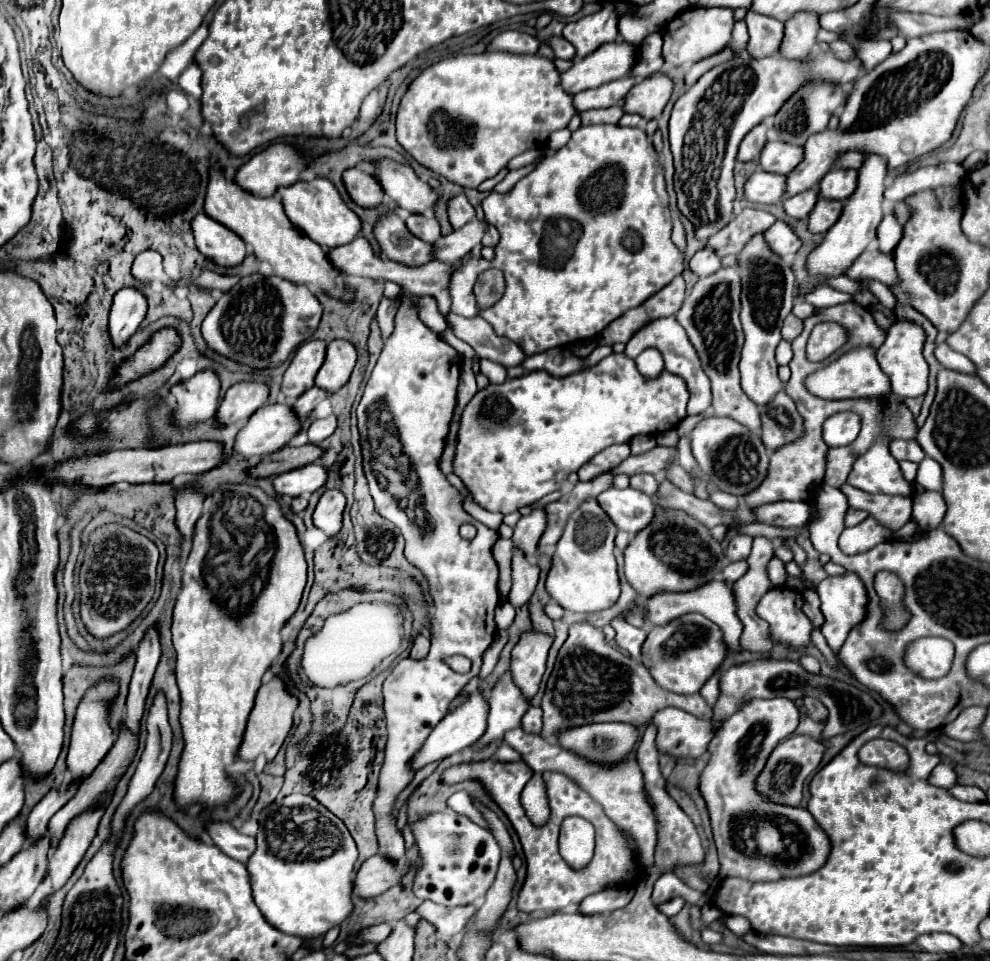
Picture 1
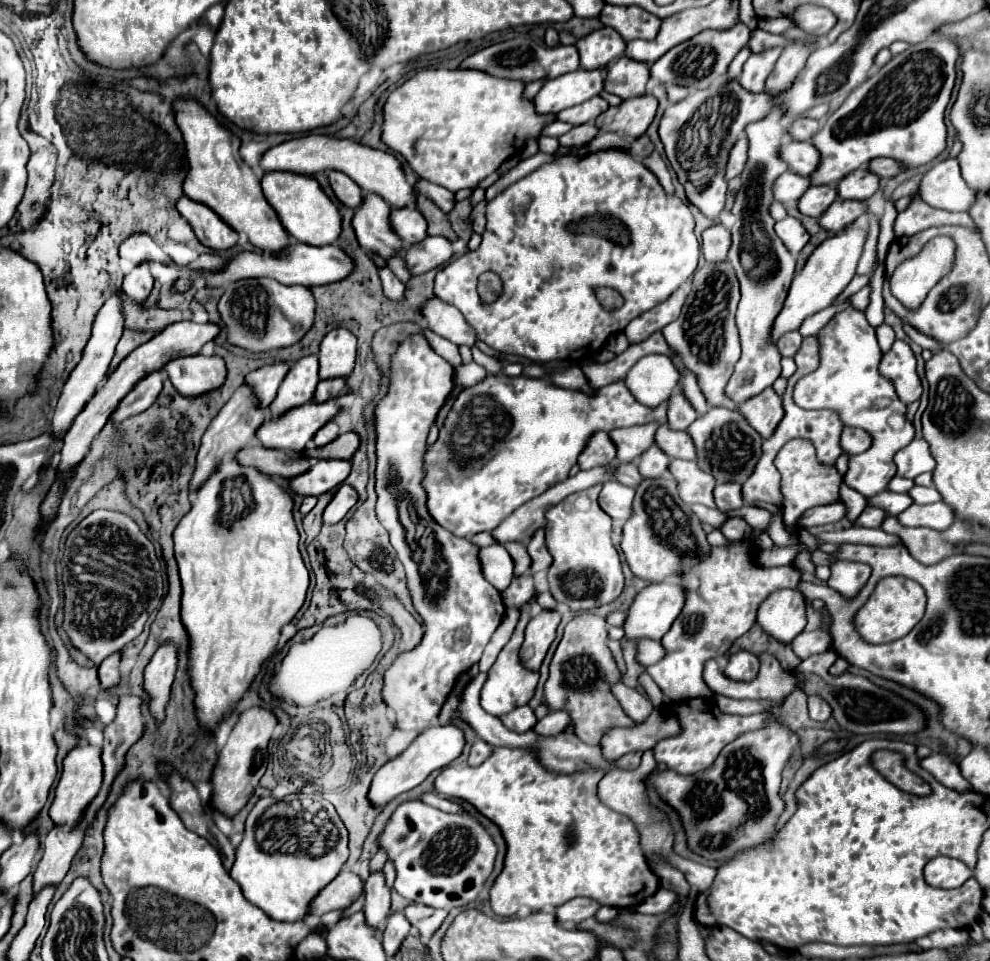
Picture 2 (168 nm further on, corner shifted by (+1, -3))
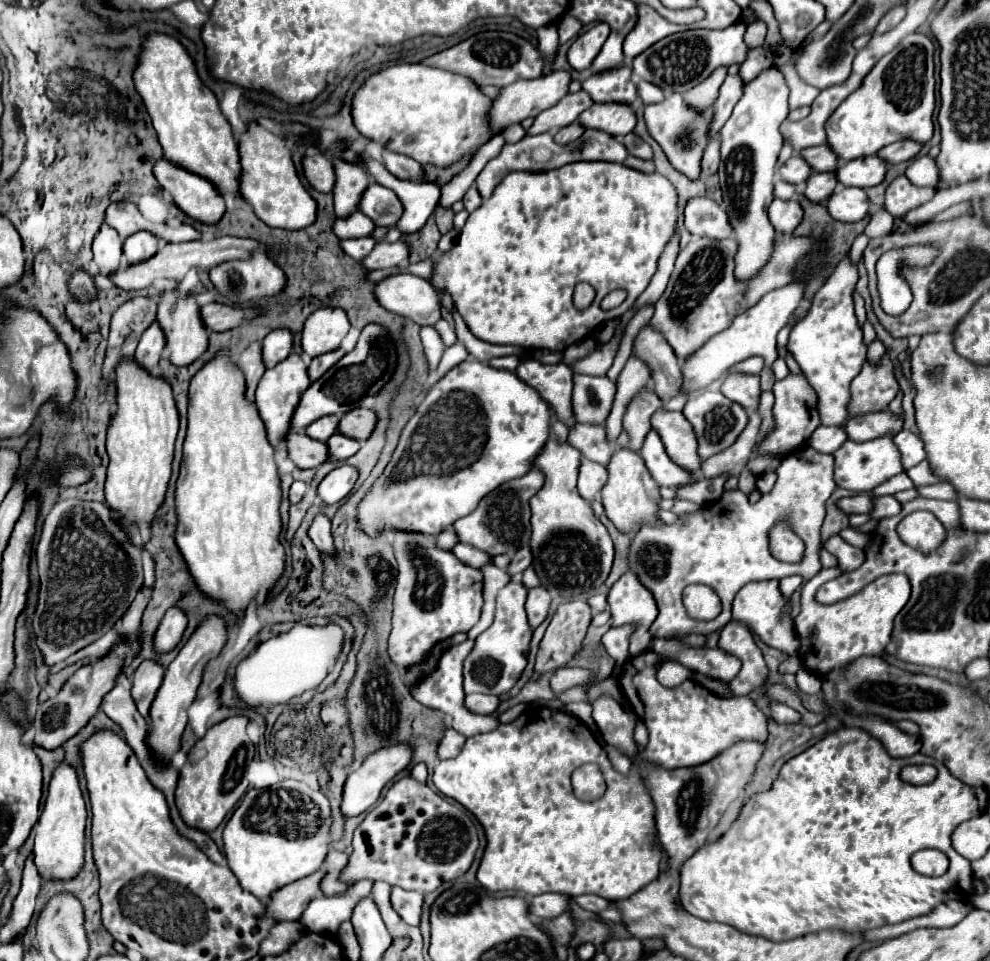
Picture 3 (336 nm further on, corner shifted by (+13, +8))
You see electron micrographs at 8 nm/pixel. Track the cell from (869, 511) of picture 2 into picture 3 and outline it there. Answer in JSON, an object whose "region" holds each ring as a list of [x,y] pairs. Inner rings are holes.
{"region":[[[875,496],[875,508],[871,510],[871,518],[879,520],[885,516],[893,516],[901,510],[901,504],[893,496]]]}

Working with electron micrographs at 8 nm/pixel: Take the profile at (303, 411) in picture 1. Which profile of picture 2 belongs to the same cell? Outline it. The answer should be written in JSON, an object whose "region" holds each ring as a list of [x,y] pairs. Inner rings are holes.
{"region":[[[341,377],[339,379],[329,379],[329,383],[321,381],[319,387],[317,387],[317,391],[315,391],[315,401],[319,403],[319,401],[331,399],[331,397],[337,397],[343,391],[345,383],[347,383],[347,379],[341,379]]]}

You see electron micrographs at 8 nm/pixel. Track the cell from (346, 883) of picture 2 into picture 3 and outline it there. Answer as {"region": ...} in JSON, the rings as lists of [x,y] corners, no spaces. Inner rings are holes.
{"region":[[[315,872],[311,876],[305,876],[297,882],[291,882],[287,886],[283,886],[281,890],[277,890],[271,900],[269,900],[269,910],[271,916],[275,920],[299,920],[299,916],[303,914],[303,910],[307,908],[307,904],[319,896],[321,892],[321,880],[323,880],[323,872]]]}

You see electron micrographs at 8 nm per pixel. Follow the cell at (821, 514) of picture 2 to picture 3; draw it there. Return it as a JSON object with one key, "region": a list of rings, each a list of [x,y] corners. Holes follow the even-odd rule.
{"region":[[[857,494],[849,498],[841,498],[837,500],[837,508],[841,508],[845,514],[869,514],[871,494]]]}

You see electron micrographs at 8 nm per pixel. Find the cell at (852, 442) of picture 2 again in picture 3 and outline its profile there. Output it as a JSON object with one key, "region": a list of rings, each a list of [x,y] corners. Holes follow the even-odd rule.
{"region":[[[875,412],[875,414],[863,414],[857,418],[849,418],[843,428],[849,440],[865,442],[865,440],[885,436],[889,432],[897,434],[901,430],[901,424],[903,420],[891,412]]]}

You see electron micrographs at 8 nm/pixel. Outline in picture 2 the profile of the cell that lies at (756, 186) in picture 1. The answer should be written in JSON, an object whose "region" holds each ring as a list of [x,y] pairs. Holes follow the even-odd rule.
{"region":[[[786,171],[775,181],[773,187],[773,195],[777,197],[777,201],[787,203],[787,201],[797,201],[811,185],[811,179],[801,177],[801,175]]]}

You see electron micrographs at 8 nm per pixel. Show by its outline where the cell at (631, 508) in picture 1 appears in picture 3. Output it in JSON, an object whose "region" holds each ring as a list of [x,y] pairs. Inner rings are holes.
{"region":[[[581,460],[579,482],[577,482],[581,498],[587,502],[599,500],[599,488],[603,488],[603,482],[607,482],[607,468],[591,460]]]}

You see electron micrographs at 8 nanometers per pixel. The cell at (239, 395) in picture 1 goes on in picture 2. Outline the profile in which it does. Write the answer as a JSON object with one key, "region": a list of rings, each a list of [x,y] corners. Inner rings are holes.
{"region":[[[275,361],[271,365],[263,365],[253,373],[249,373],[245,383],[251,383],[251,387],[259,391],[259,399],[263,399],[263,407],[267,407],[275,399],[281,379],[287,375],[287,371],[289,371],[287,361]]]}

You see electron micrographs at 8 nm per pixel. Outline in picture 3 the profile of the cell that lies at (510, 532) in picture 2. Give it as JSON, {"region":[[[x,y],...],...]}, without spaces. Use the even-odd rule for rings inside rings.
{"region":[[[535,468],[523,478],[511,480],[499,486],[495,492],[489,492],[471,512],[471,516],[465,516],[463,520],[457,520],[453,524],[459,542],[473,544],[475,548],[489,552],[491,556],[497,556],[501,552],[513,556],[521,546],[527,546],[531,540],[531,524],[529,524],[531,516],[527,516],[527,506],[531,496],[535,496],[535,492],[539,492],[539,488],[543,486],[543,480],[545,480],[543,472]]]}

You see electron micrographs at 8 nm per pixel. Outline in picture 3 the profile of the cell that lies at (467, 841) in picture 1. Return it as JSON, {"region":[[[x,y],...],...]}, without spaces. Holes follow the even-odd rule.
{"region":[[[411,776],[397,780],[385,798],[369,810],[353,836],[353,854],[341,878],[347,884],[369,878],[383,880],[403,890],[421,894],[437,890],[441,884],[463,876],[479,846],[477,828],[465,810],[445,802],[431,792],[427,784],[419,784]]]}

